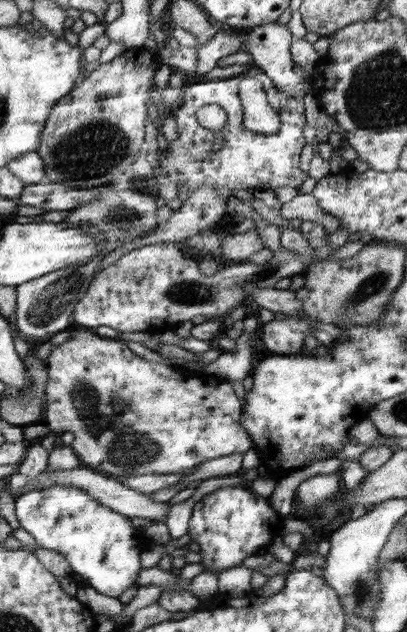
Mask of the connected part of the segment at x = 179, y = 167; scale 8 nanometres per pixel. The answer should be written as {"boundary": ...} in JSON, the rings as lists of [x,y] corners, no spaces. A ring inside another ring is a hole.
{"boundary":[[[254,67],[245,70],[236,76],[224,78],[222,80],[193,80],[183,89],[181,94],[183,95],[183,102],[172,111],[177,123],[177,134],[179,136],[174,141],[169,141],[170,148],[168,148],[166,155],[163,155],[159,150],[161,172],[168,174],[168,177],[170,177],[174,183],[186,183],[191,193],[200,186],[212,186],[225,199],[226,203],[230,196],[234,196],[232,195],[232,191],[238,191],[239,189],[273,191],[277,187],[294,187],[295,189],[298,189],[298,185],[302,185],[304,177],[308,176],[308,174],[304,175],[304,173],[298,169],[298,165],[300,165],[300,151],[302,151],[302,147],[304,147],[302,127],[304,127],[304,123],[306,123],[307,120],[304,119],[304,93],[299,93],[299,95],[288,95],[287,93],[283,93],[265,72],[258,67]],[[248,77],[259,79],[263,83],[269,104],[280,116],[281,126],[279,127],[278,133],[266,135],[250,131],[250,129],[244,127],[243,105],[239,98],[239,83],[241,79]],[[203,105],[219,105],[224,109],[226,115],[228,115],[227,125],[220,129],[222,139],[224,139],[224,146],[217,152],[212,152],[211,150],[214,139],[216,139],[216,133],[214,133],[214,130],[208,130],[206,127],[202,127],[196,115],[196,112]]]}

